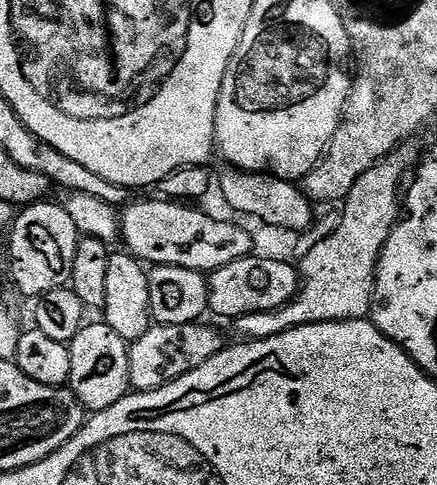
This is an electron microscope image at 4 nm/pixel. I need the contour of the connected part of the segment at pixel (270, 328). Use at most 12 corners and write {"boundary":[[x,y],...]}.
{"boundary":[[413,142],[367,170],[337,229],[300,257],[297,295],[236,317],[262,340],[364,320],[419,163]]}

